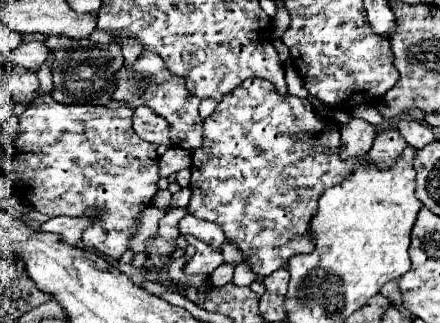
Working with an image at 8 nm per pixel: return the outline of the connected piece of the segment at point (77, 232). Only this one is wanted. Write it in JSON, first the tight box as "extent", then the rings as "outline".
{"extent":[39,216,89,248],"outline":[[[55,216],[47,222],[39,224],[39,232],[53,232],[59,234],[61,240],[69,246],[81,248],[81,232],[89,226],[89,218],[69,218],[69,216]]]}

